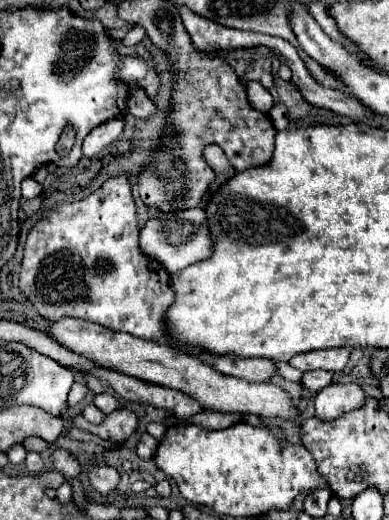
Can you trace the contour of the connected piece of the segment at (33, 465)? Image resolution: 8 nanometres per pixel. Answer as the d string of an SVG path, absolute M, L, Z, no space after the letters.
M28 453L24 465L30 473L42 473L44 471L44 457L38 453Z

